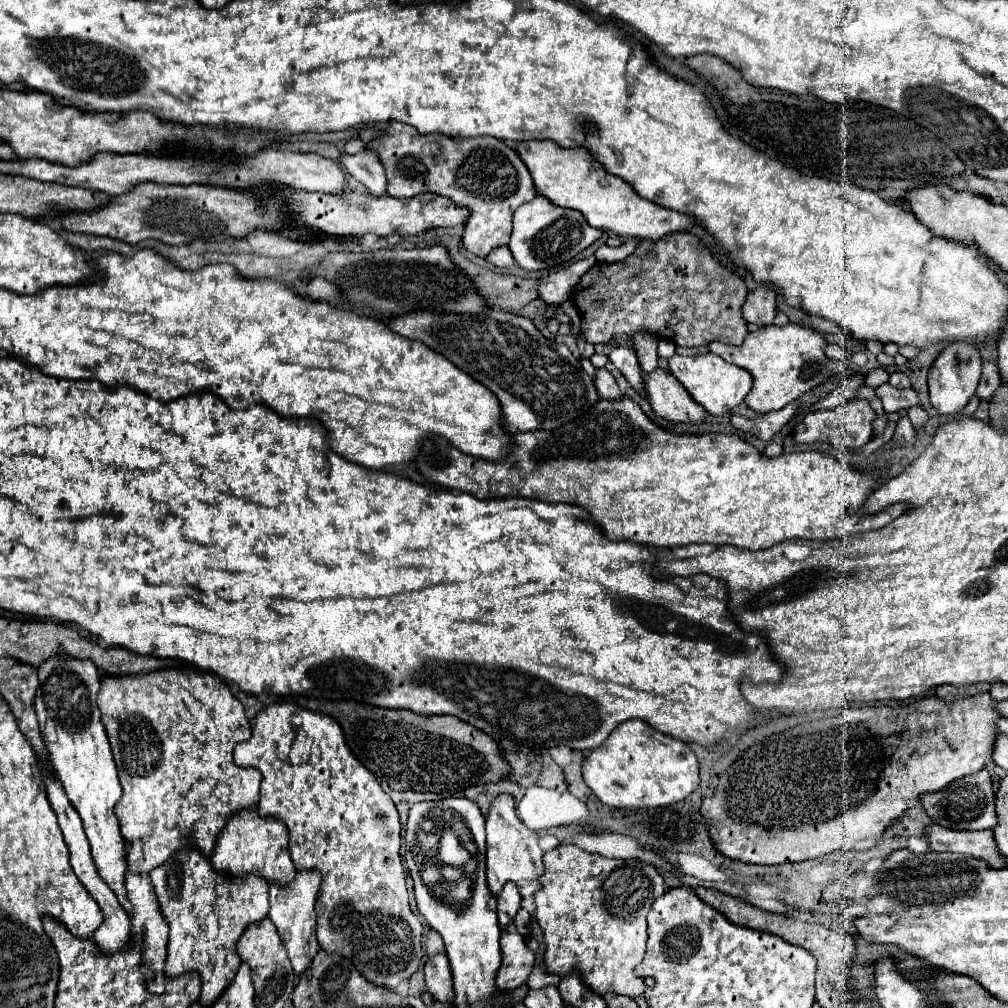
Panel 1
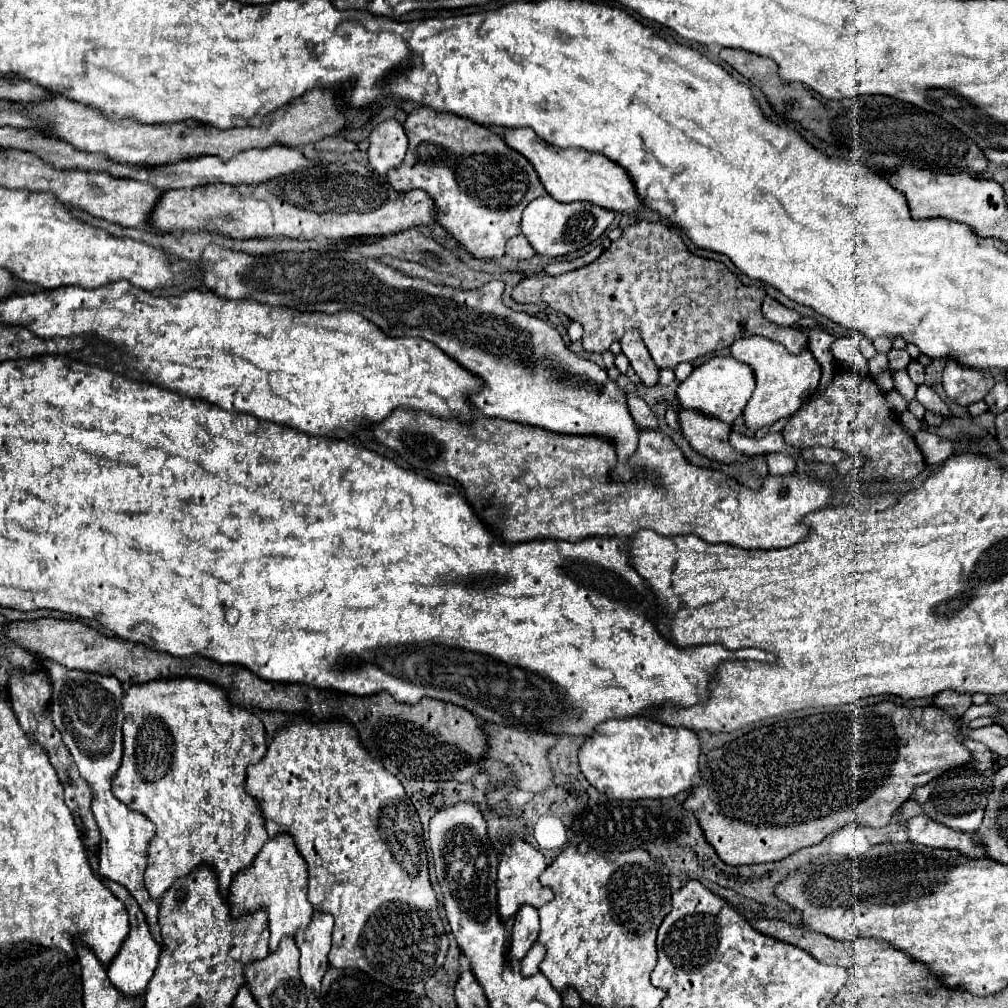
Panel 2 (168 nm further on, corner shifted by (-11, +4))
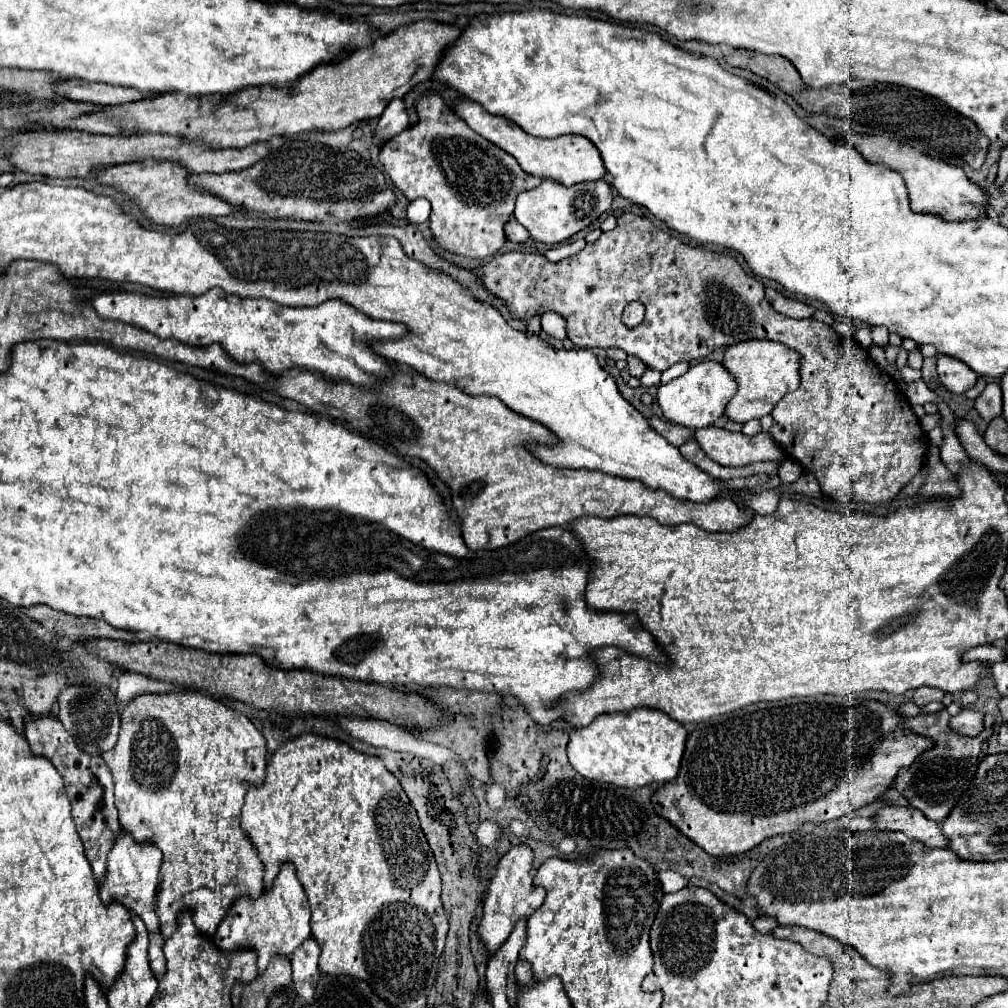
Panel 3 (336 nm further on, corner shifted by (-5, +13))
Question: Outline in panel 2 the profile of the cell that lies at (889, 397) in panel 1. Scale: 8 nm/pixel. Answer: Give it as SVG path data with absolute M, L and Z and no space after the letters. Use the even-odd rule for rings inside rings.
M924 384L918 386L916 400L918 400L926 410L930 410L930 412L934 412L934 414L940 414L942 418L952 418L950 408L946 406L946 402L944 402L932 388L928 388L928 386L924 386Z

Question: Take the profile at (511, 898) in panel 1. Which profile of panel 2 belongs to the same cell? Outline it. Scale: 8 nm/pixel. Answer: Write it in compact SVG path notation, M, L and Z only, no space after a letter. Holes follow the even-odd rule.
M526 906L526 908L518 910L518 916L516 916L514 928L512 928L510 950L508 950L506 962L522 960L526 956L526 952L532 948L532 944L536 942L538 932L540 932L538 910L532 908L532 906Z

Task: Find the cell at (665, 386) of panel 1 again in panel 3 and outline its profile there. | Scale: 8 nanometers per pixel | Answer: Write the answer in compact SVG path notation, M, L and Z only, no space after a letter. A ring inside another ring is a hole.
M704 427L694 431L702 451L716 463L726 467L742 467L756 461L784 461L786 453L772 439L770 433L746 437L718 427Z

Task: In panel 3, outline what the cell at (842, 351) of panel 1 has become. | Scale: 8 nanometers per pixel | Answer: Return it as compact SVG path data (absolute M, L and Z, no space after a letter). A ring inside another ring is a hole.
M700 361L694 363L684 375L678 379L660 385L658 389L658 403L664 413L664 417L672 423L678 423L682 427L698 429L698 427L708 427L712 425L726 409L730 399L736 395L736 377L722 367L718 361Z

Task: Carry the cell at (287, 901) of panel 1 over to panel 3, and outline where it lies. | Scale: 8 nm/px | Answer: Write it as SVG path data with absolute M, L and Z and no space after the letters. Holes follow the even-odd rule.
M310 937L292 953L292 959L290 959L292 971L294 971L294 987L306 1003L312 1003L314 989L320 977L318 955L320 955L320 945L316 943L316 939Z

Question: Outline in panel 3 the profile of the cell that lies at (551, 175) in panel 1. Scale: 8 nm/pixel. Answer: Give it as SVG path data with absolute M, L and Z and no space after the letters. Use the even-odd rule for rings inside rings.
M468 99L458 101L458 105L456 105L454 111L478 135L482 135L484 139L496 143L504 151L508 151L520 163L520 167L526 173L530 173L530 175L540 175L544 179L558 181L558 183L562 183L566 187L576 185L576 183L602 181L602 179L608 177L608 173L604 171L604 163L602 163L602 157L600 157L598 149L586 137L582 137L582 135L564 135L564 137L554 137L554 139L532 137L522 127L518 127L516 123L512 123L510 119L496 117L496 115L488 113L480 103L474 103L474 101L468 101Z

